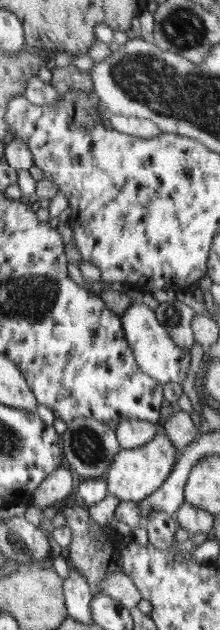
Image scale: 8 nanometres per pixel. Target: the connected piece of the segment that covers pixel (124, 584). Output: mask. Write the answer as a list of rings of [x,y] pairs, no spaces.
[[[123,572],[113,573],[100,580],[97,587],[103,594],[119,601],[125,608],[136,608],[141,599],[139,589],[134,582]]]

